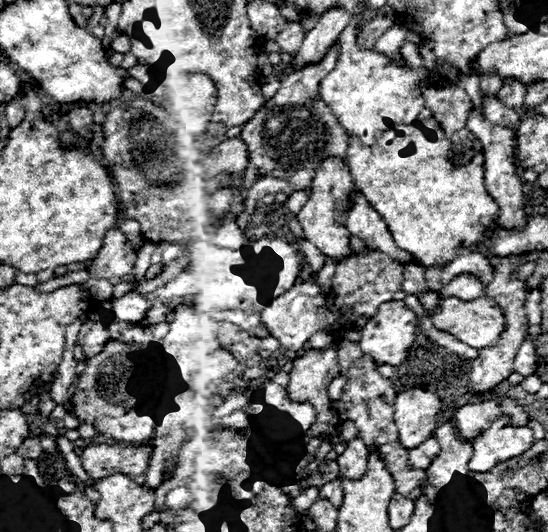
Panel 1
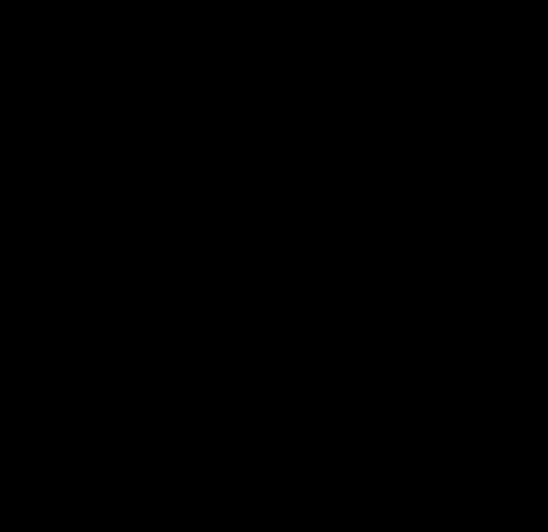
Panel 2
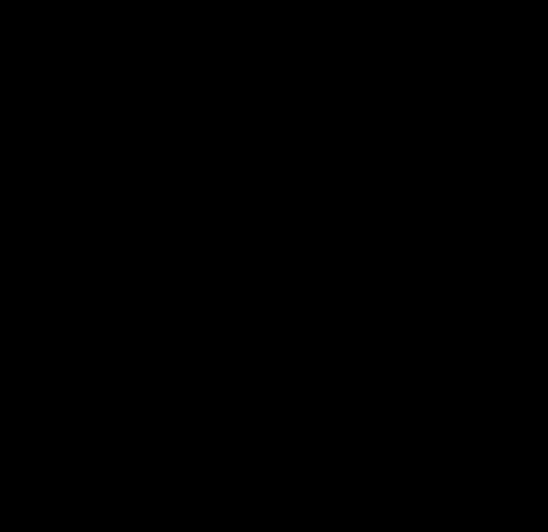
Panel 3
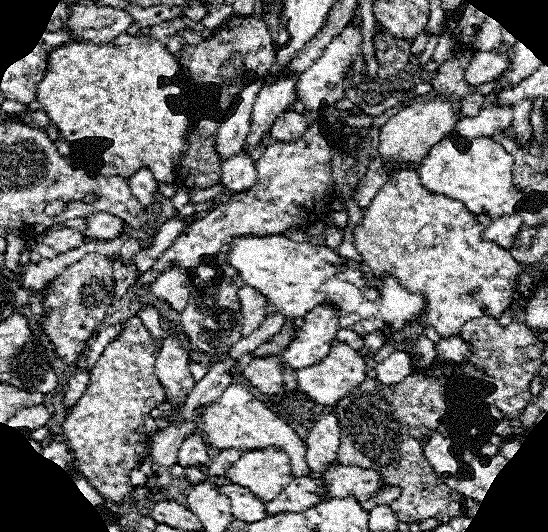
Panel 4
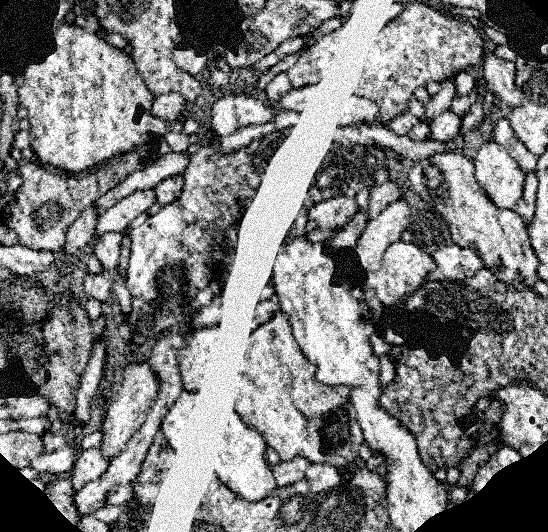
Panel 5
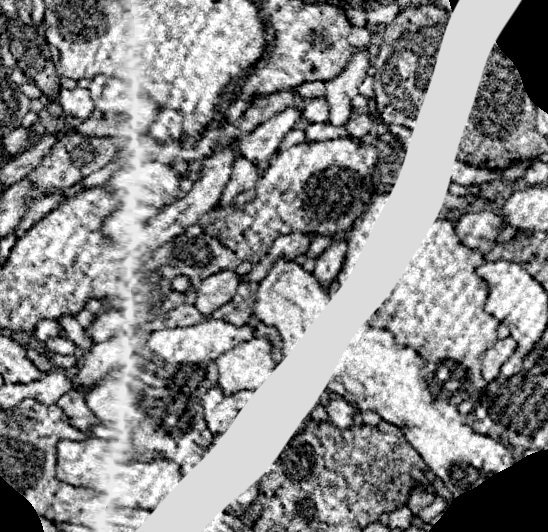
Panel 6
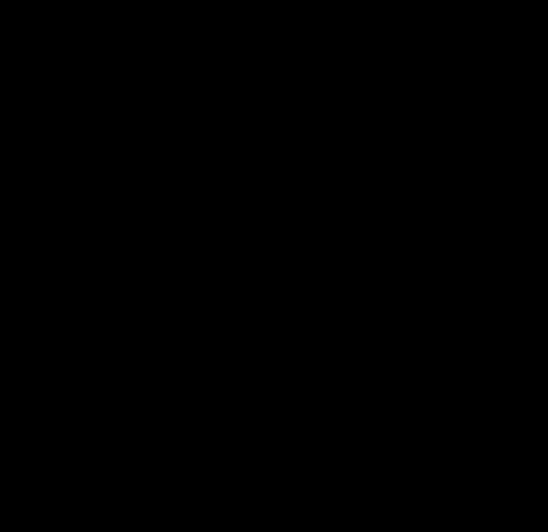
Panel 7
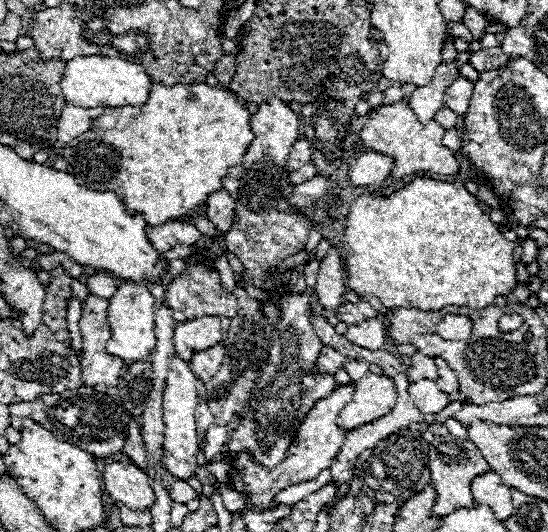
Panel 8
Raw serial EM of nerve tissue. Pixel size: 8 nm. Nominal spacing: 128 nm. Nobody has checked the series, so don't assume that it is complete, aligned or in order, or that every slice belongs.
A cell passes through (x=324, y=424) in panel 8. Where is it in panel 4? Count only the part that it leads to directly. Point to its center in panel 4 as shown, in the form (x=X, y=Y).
(x=105, y=433)

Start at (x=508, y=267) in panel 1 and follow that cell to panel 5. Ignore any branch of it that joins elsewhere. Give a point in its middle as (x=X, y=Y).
(x=445, y=179)

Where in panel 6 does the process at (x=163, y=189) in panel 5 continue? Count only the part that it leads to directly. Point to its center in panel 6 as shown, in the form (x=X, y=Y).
(x=242, y=174)

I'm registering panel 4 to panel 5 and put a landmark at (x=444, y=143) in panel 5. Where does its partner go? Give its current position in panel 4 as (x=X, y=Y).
(x=207, y=432)

